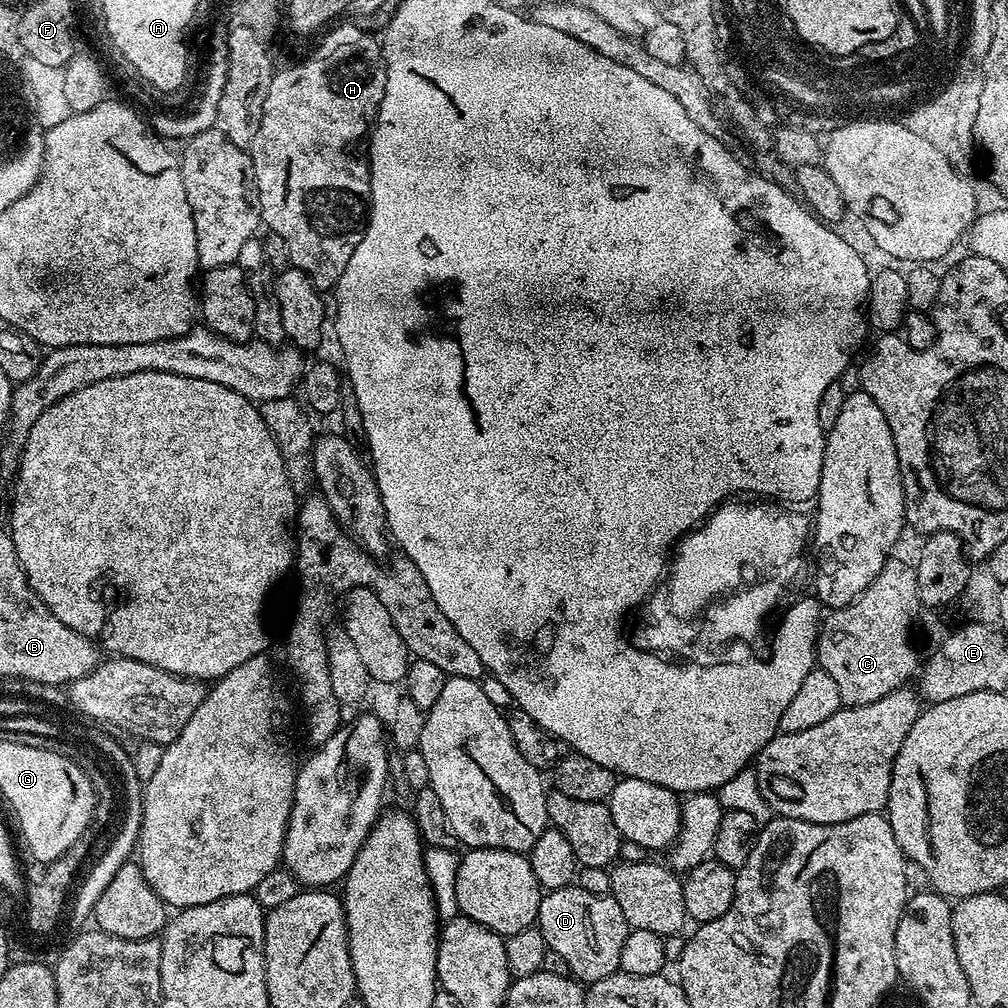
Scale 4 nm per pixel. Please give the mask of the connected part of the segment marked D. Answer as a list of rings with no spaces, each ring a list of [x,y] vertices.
[[[578,886],[553,888],[545,891],[540,897],[540,909],[536,915],[536,924],[542,938],[546,938],[548,950],[554,954],[562,954],[569,973],[581,985],[593,984],[620,971],[622,942],[626,942],[630,929],[618,902],[612,895],[590,894],[590,890],[582,890]]]

